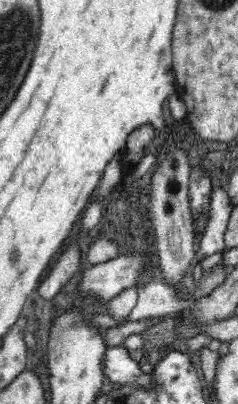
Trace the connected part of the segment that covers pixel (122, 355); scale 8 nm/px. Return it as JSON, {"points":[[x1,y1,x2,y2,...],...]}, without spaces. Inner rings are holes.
{"points":[[107,346,102,357,102,372,104,377,113,383,133,383,138,381,138,387,150,384,150,374,141,376,137,366,137,354,129,352,124,347]]}

